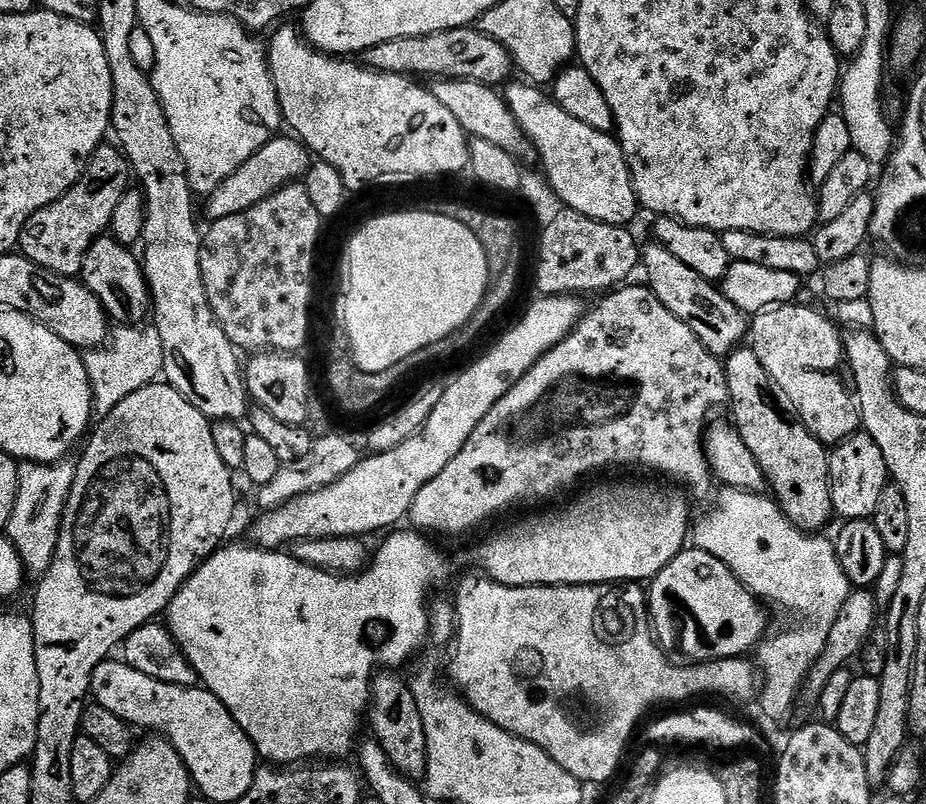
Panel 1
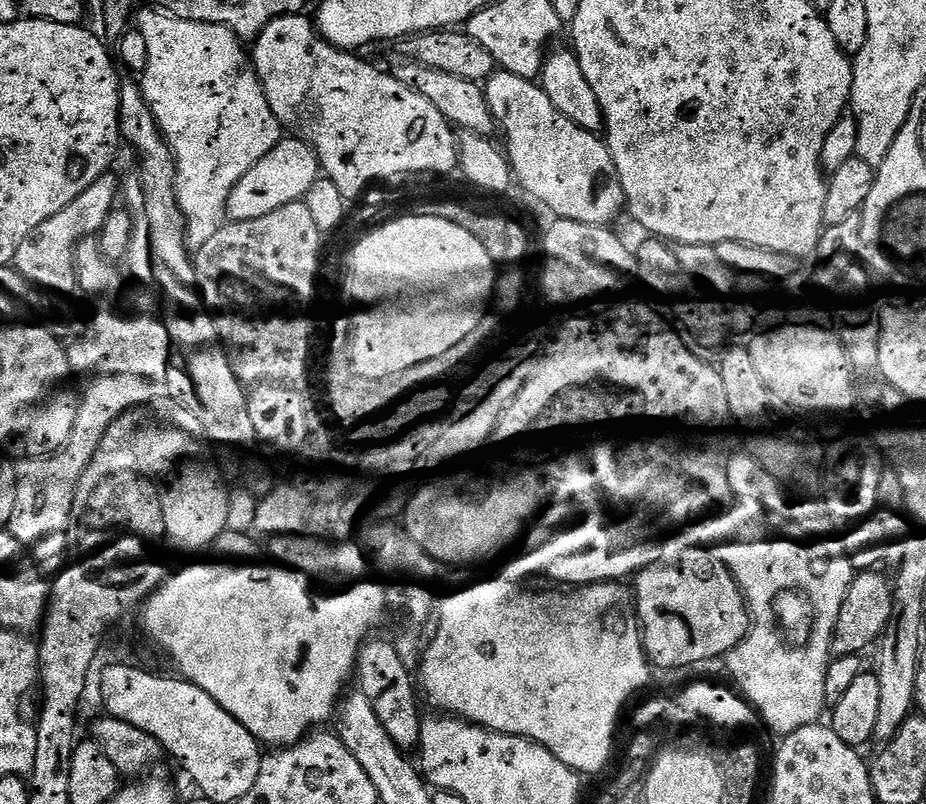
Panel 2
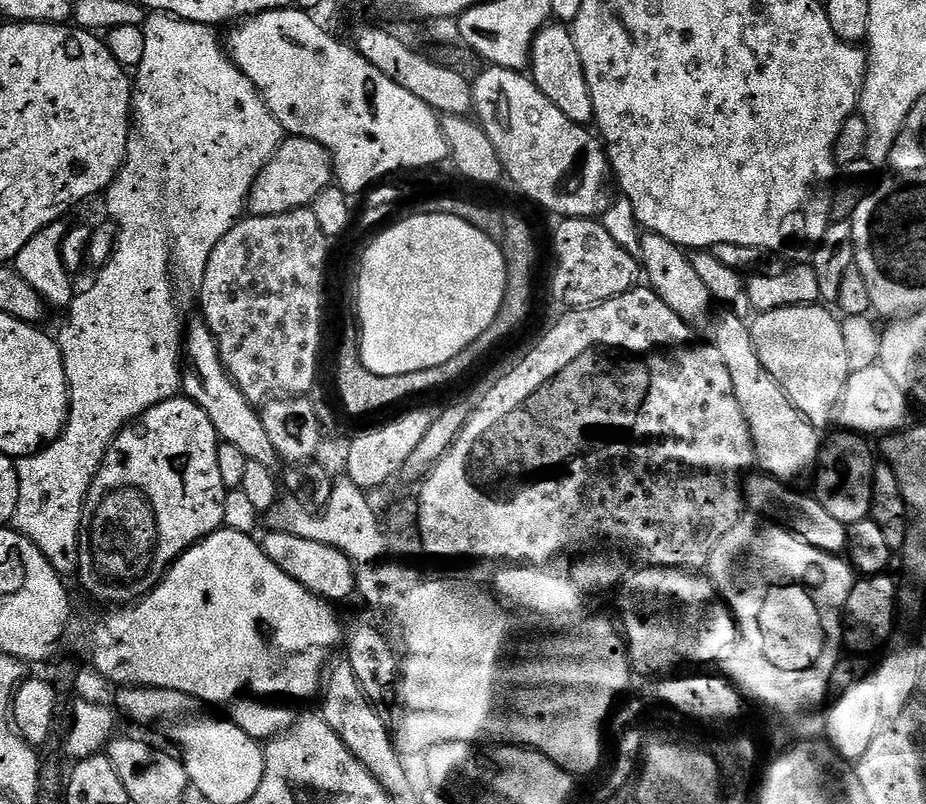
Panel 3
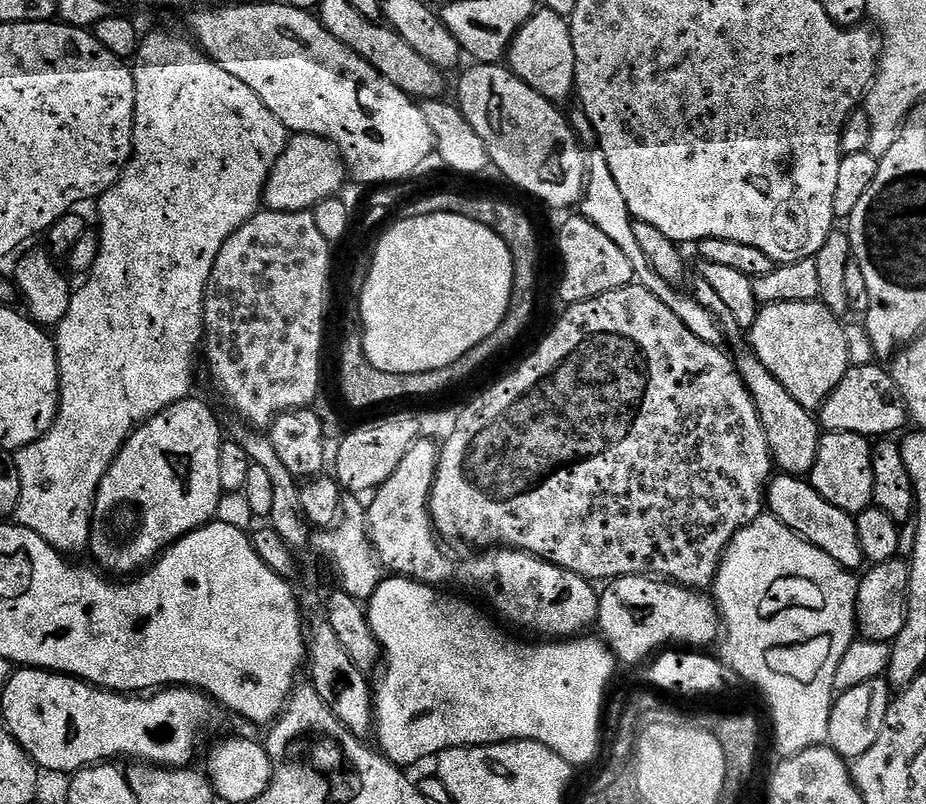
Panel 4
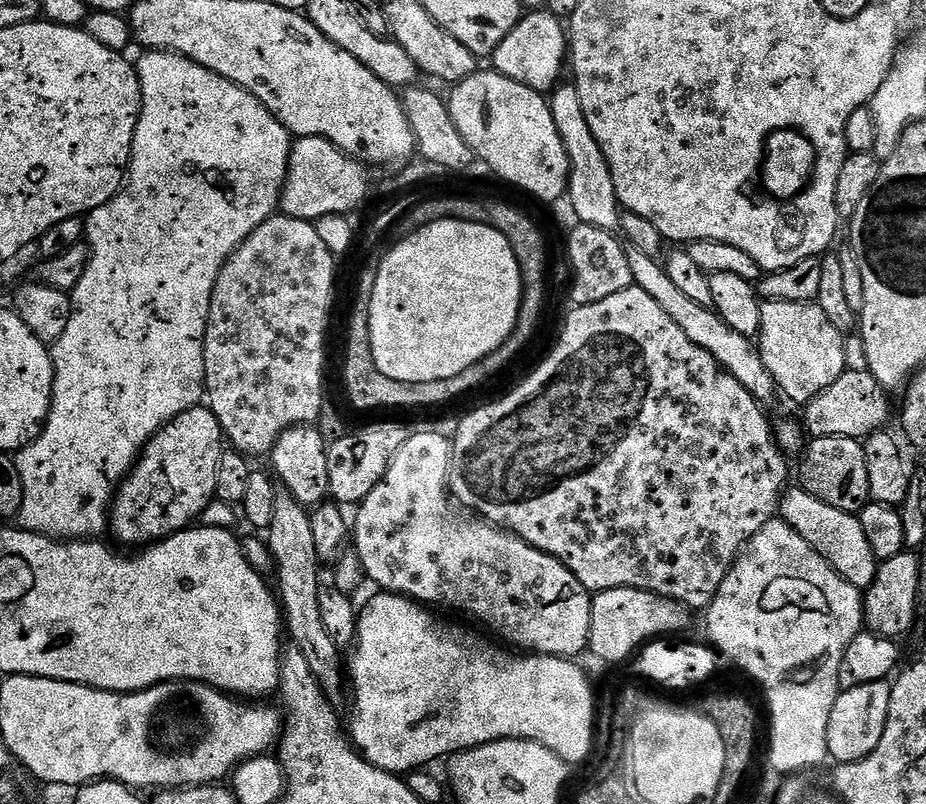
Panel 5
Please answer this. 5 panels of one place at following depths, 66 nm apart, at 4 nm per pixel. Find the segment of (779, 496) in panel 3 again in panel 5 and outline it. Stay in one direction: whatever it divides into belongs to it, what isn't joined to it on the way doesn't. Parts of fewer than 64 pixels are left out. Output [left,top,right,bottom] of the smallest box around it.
[779,486,878,590]

